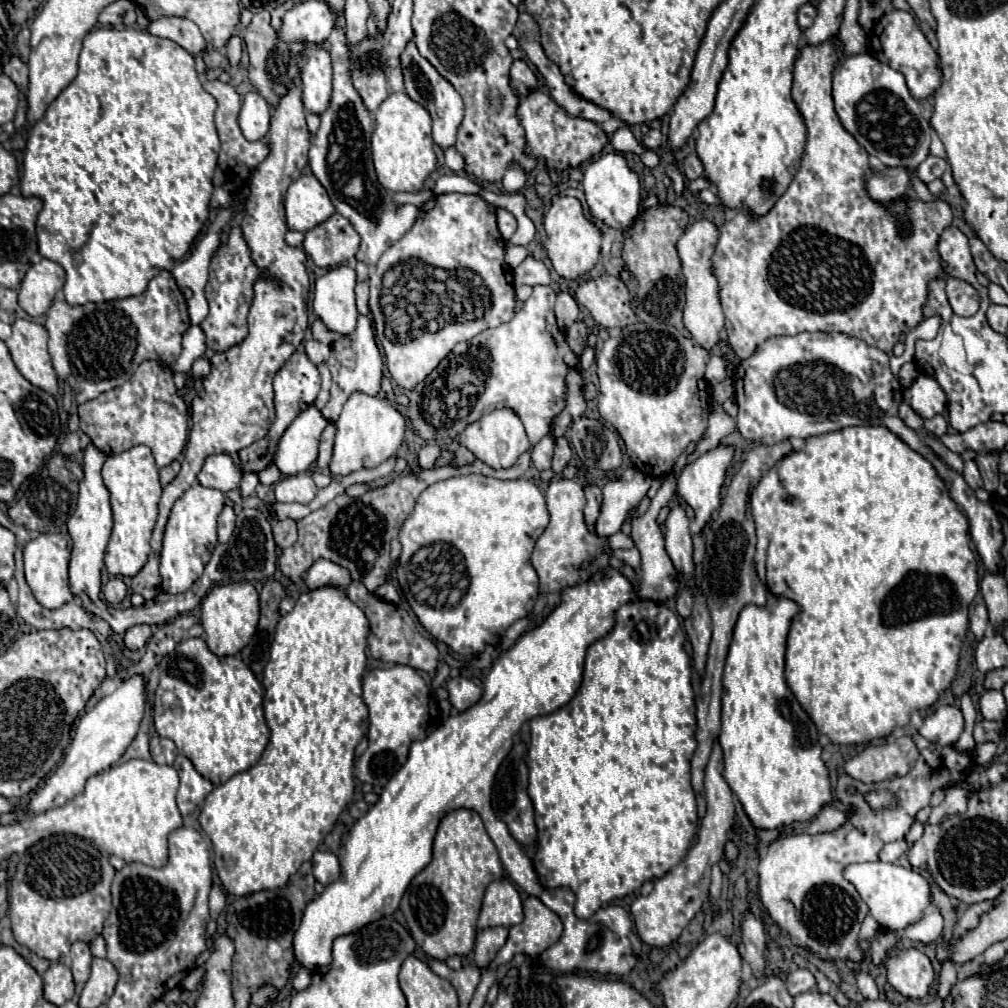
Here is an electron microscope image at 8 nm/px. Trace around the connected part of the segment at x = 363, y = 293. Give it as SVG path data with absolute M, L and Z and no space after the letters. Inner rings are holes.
M357 281L355 295L357 295L357 309L359 309L359 313L369 315L369 305L367 305L367 299L369 299L369 281Z

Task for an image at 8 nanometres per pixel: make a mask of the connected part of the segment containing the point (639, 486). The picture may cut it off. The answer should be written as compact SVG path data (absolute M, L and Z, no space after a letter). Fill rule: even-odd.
M625 469L623 477L603 487L603 505L595 525L597 537L611 537L621 531L627 513L639 505L652 482L651 475L640 469Z

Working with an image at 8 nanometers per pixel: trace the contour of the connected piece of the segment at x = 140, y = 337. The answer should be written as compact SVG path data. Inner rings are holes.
M161 271L139 297L71 307L55 299L47 311L49 353L57 375L75 389L77 403L91 401L101 393L123 385L147 359L175 363L181 355L181 337L189 329L185 297L173 275Z

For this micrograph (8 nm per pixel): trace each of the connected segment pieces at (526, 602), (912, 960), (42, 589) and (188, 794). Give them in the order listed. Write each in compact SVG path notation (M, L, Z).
M465 475L465 477L453 477L447 481L437 481L431 487L427 487L419 499L417 505L413 509L413 513L409 515L409 519L405 521L403 529L401 529L401 557L399 557L399 565L397 565L397 579L399 585L411 605L411 609L415 611L415 615L419 617L419 621L423 623L423 627L437 637L439 641L443 641L445 645L449 645L455 653L463 655L463 657L475 657L479 655L487 645L497 645L503 637L503 633L517 621L523 619L535 605L537 601L537 593L539 593L539 579L537 573L529 561L531 553L533 553L533 545L539 539L539 535L543 533L545 525L549 523L549 513L547 513L547 505L545 505L545 495L541 493L541 489L529 481L529 479L515 479L515 481L499 481L493 477L485 477L485 475Z
M895 949L885 961L887 981L905 997L921 999L929 993L933 983L933 967L929 957L915 949Z
M41 533L39 537L31 539L25 549L25 577L27 585L31 587L35 599L45 607L45 609L59 609L61 605L73 601L73 593L69 589L69 557L71 557L71 539L63 533Z
M179 755L175 759L173 767L179 773L179 781L181 781L179 791L177 791L177 807L179 807L181 815L185 817L203 805L205 797L213 789L213 783L207 781L205 777L201 777L185 755Z

